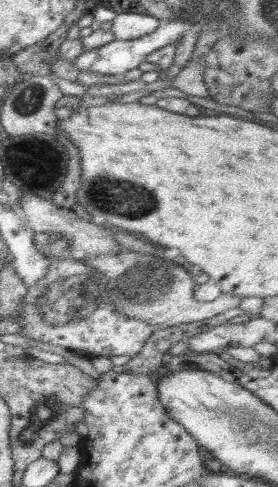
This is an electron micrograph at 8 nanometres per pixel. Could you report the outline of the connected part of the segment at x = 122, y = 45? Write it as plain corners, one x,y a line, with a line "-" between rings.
175,20
175,22
159,21
157,30
155,30
153,34
128,41
120,41
114,38
111,42
99,48
94,48
95,50
81,52
79,58
77,58
74,63
78,66
78,69
83,72
91,71
98,75
118,75
121,77
127,70
138,68
138,65
141,64
141,62
145,62
146,57
155,50
158,50
158,48
176,43
185,31
194,29
192,22
177,22
177,20

